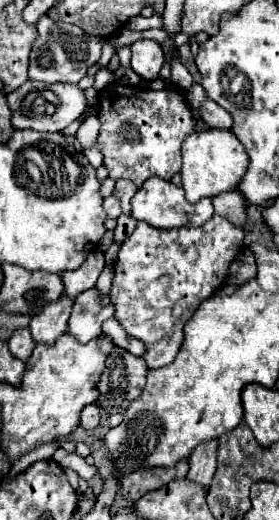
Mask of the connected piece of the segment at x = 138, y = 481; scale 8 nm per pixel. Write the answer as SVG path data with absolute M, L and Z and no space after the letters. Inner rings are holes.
M188 459L180 461L180 465L172 469L140 469L140 473L128 473L128 477L120 481L120 491L126 501L136 503L144 493L160 489L168 481L184 477L186 473L188 473Z

